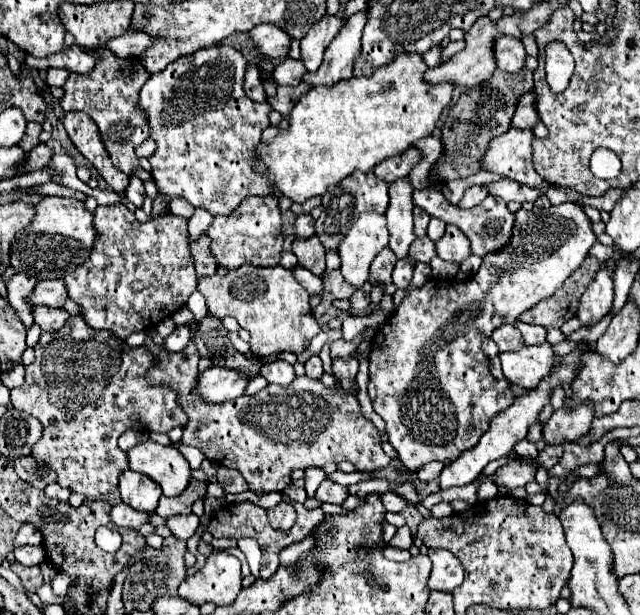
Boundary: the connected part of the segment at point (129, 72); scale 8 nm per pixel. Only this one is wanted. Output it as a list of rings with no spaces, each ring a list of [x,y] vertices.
[[[95,48],[91,54],[99,56],[93,70],[85,74],[71,74],[63,86],[65,94],[59,100],[61,108],[65,112],[79,110],[85,112],[101,132],[101,140],[105,142],[105,148],[113,160],[113,166],[129,176],[137,176],[143,182],[151,180],[151,174],[145,172],[139,166],[135,148],[143,144],[149,138],[149,126],[147,126],[147,114],[139,110],[139,90],[147,82],[149,72],[143,70],[141,62],[137,58],[115,58],[109,50]]]

